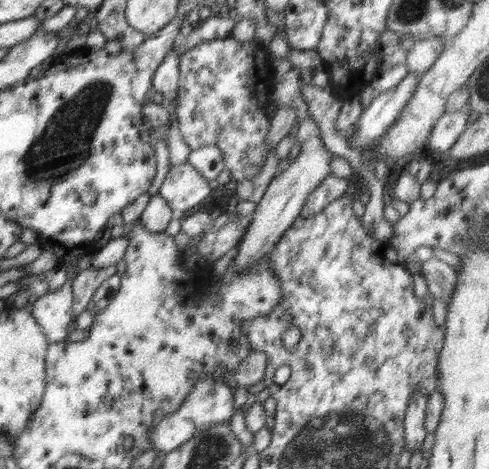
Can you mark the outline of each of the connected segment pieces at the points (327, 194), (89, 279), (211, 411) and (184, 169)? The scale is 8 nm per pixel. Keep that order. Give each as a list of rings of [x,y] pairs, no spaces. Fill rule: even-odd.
[[[328,175],[324,178],[323,183],[320,183],[320,186],[316,187],[312,194],[307,196],[300,216],[307,219],[318,215],[328,204],[333,203],[345,194],[348,184],[349,180],[343,176]]]
[[[112,265],[106,268],[95,269],[90,266],[79,272],[73,280],[73,316],[78,316],[88,307],[96,289],[111,276],[116,274],[117,267]]]
[[[210,375],[200,379],[191,390],[187,399],[183,400],[181,407],[171,415],[160,419],[160,422],[149,432],[151,448],[162,453],[175,451],[181,447],[198,428],[206,428],[212,424],[230,424],[233,410],[233,392],[224,381],[217,381]]]
[[[188,162],[171,167],[159,195],[168,203],[174,218],[182,218],[193,206],[208,198],[210,184]]]

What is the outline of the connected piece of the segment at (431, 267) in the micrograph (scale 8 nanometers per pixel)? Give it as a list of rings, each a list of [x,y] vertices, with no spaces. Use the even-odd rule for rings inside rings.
[[[433,256],[421,264],[422,276],[426,280],[428,295],[448,305],[455,293],[457,272],[453,267]]]

